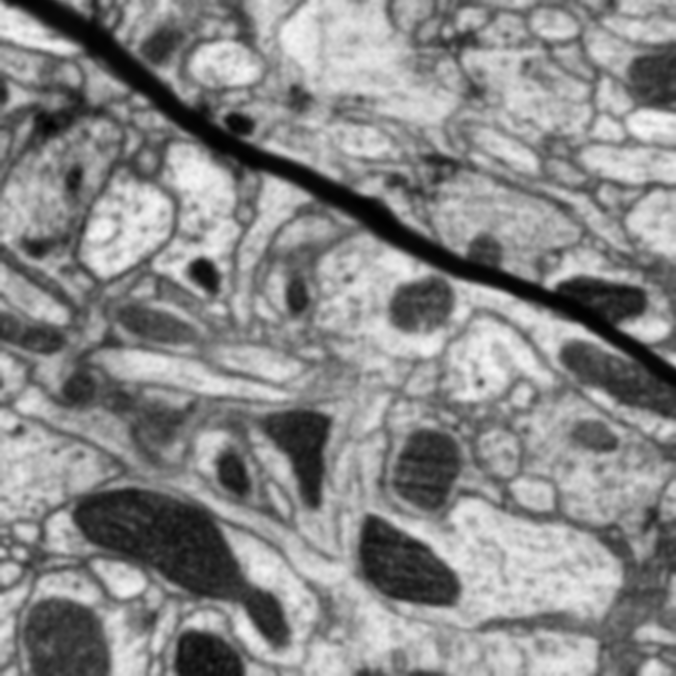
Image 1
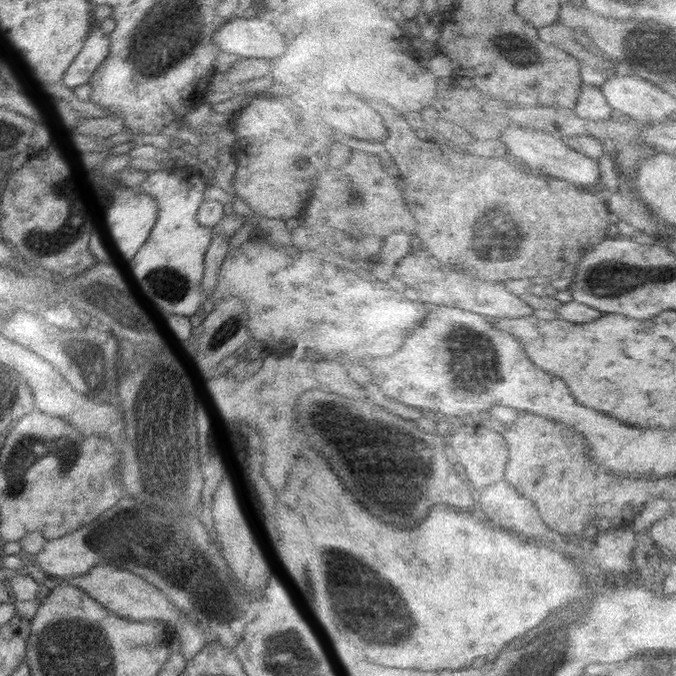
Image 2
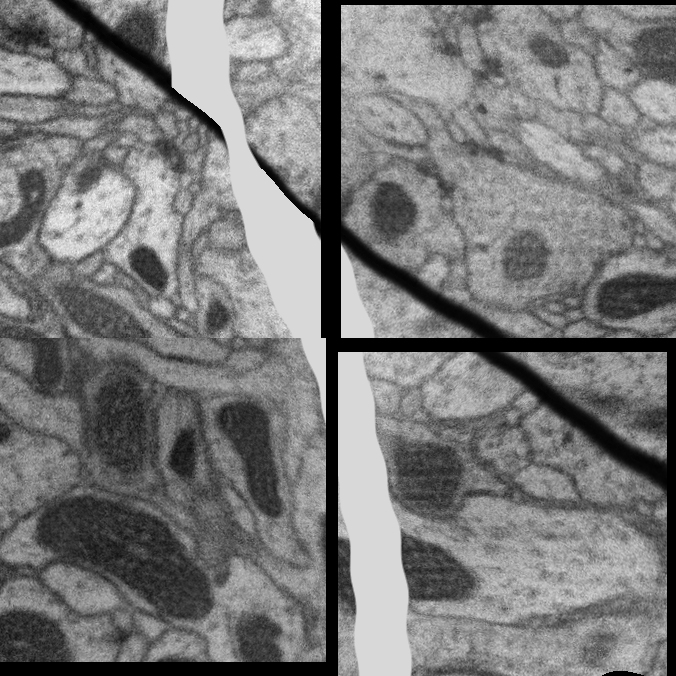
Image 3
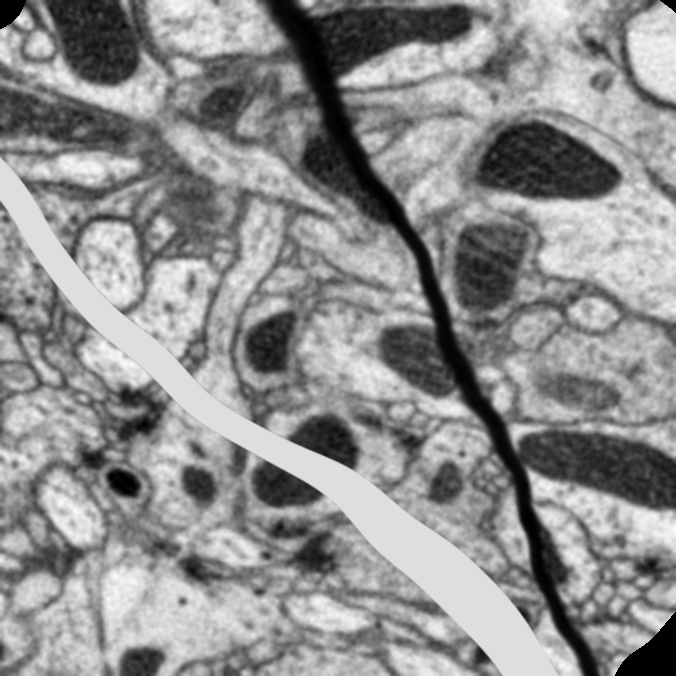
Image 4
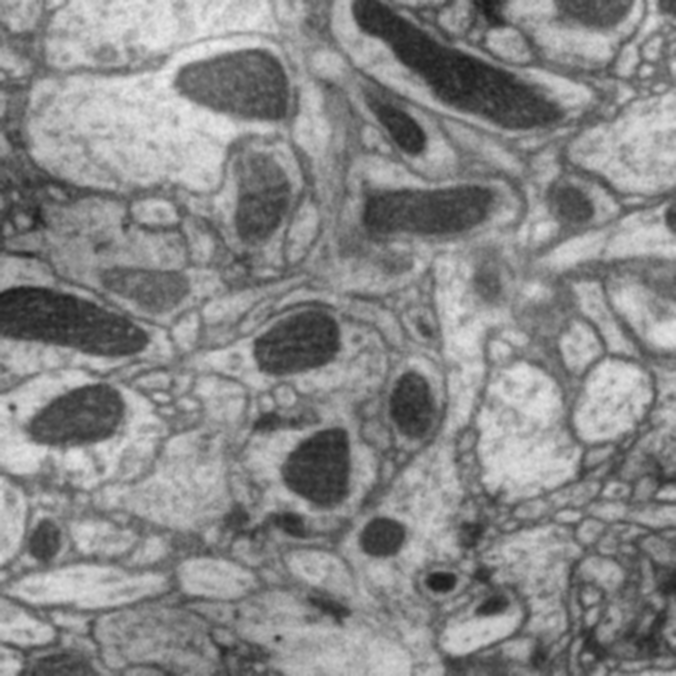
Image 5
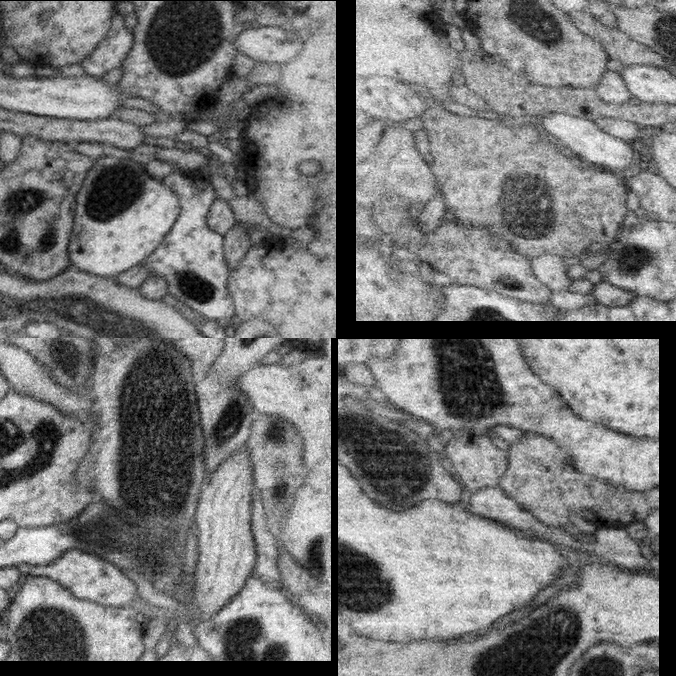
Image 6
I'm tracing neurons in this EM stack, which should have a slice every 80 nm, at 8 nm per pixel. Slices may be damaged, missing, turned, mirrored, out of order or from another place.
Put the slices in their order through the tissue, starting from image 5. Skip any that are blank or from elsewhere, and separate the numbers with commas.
5, 4, 1, 3, 2, 6

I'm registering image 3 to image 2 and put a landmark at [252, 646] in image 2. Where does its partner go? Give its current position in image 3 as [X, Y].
[216, 635]

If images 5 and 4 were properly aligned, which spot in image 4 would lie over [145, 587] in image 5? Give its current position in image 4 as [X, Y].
[371, 643]

